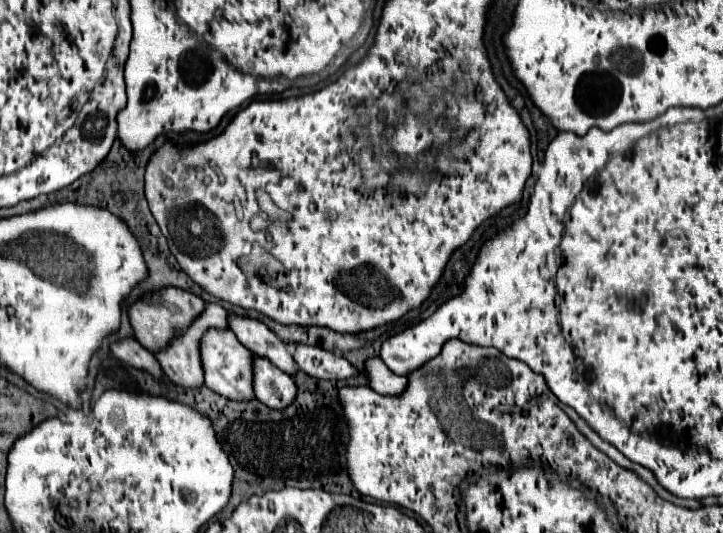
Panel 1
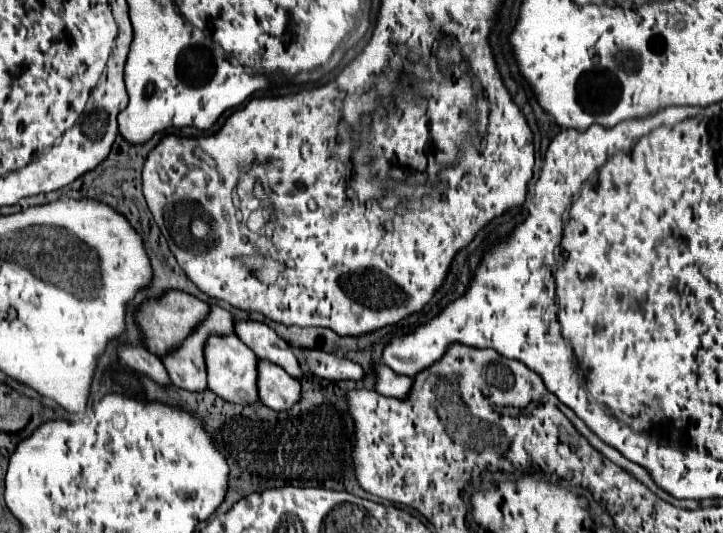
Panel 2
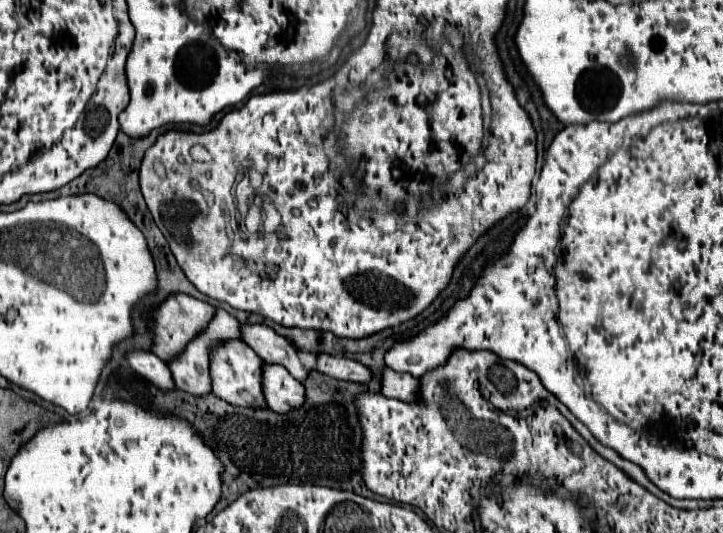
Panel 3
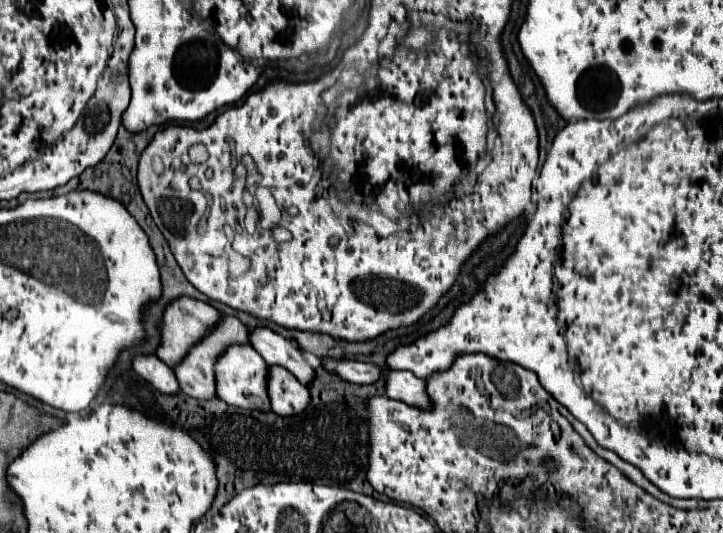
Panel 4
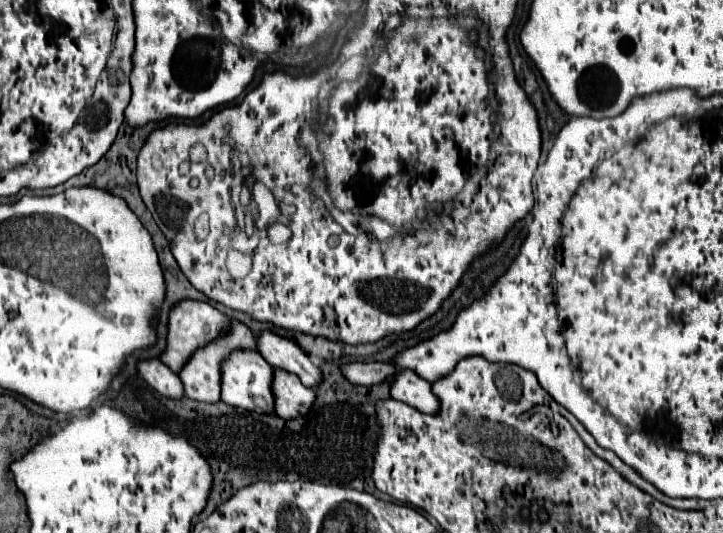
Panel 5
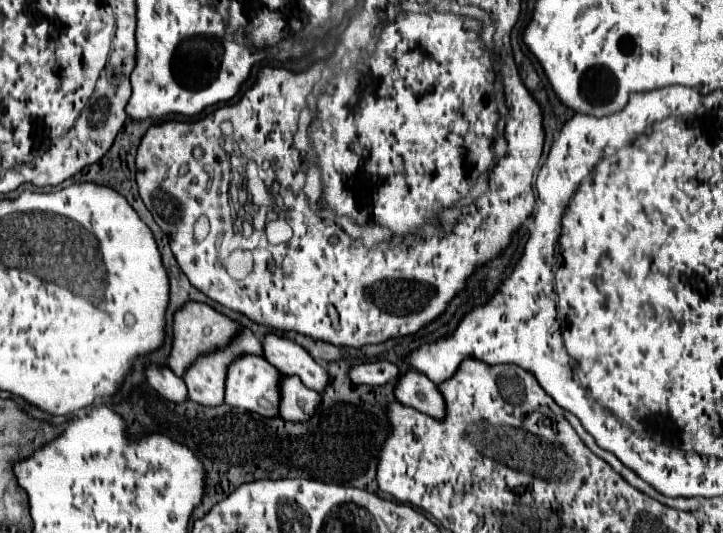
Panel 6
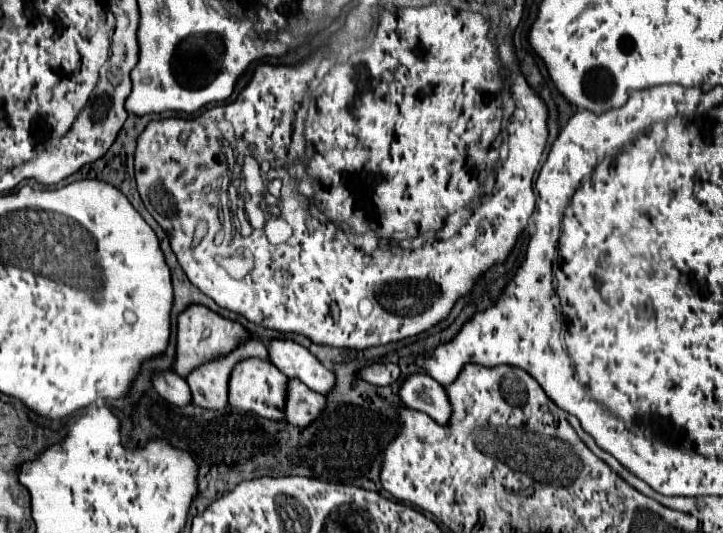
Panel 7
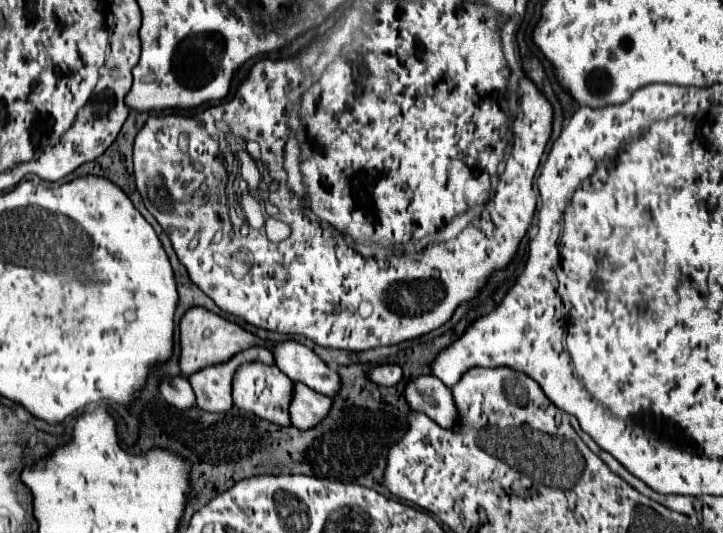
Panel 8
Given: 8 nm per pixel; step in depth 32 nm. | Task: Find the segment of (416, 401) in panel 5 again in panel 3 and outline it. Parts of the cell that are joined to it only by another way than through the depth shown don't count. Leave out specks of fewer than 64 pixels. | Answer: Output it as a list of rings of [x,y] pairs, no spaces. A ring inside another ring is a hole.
[[[382,368],[382,382],[380,382],[380,392],[388,398],[412,402],[416,398],[418,390],[418,380],[410,374],[400,374],[390,368]]]

